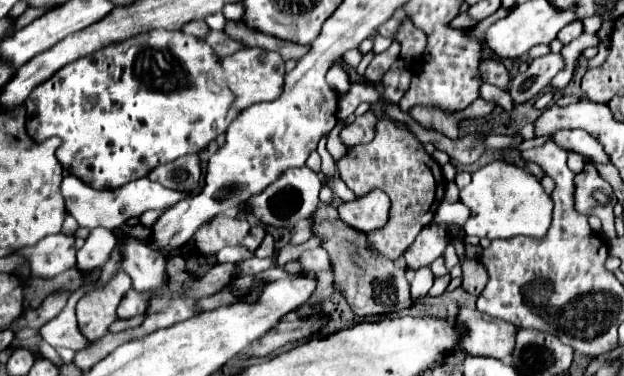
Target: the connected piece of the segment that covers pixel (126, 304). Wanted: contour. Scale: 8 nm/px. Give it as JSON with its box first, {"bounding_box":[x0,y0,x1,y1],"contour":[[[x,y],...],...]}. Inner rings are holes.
{"bounding_box":[118,289,150,319],"contour":[[[130,289],[118,305],[118,319],[130,319],[136,315],[144,315],[150,297],[136,289]]]}

